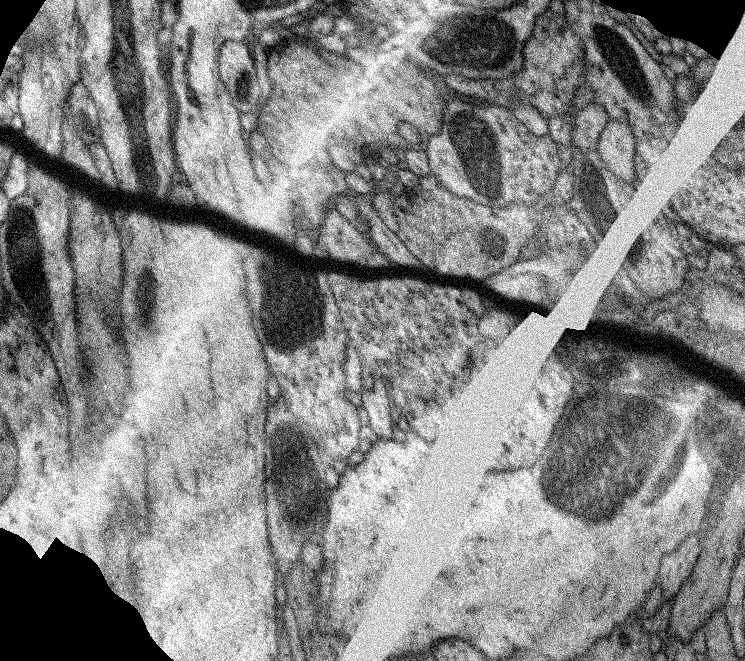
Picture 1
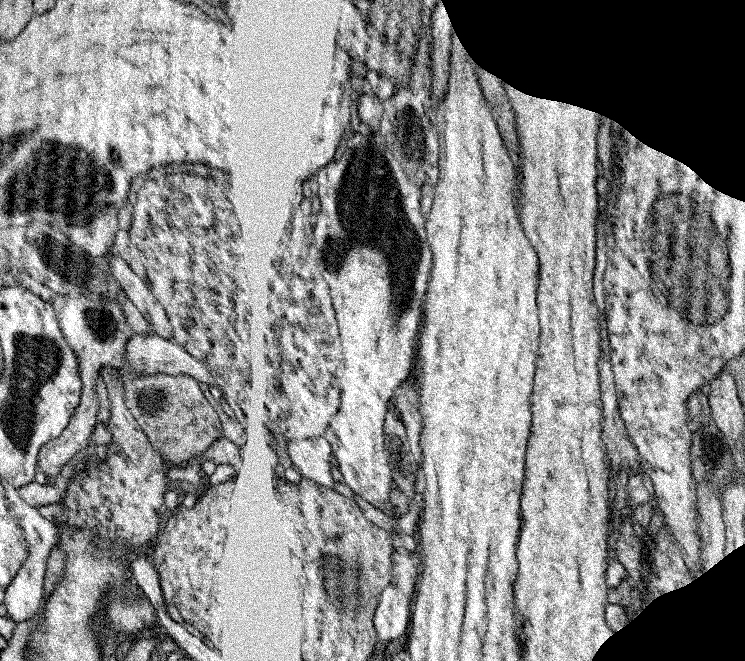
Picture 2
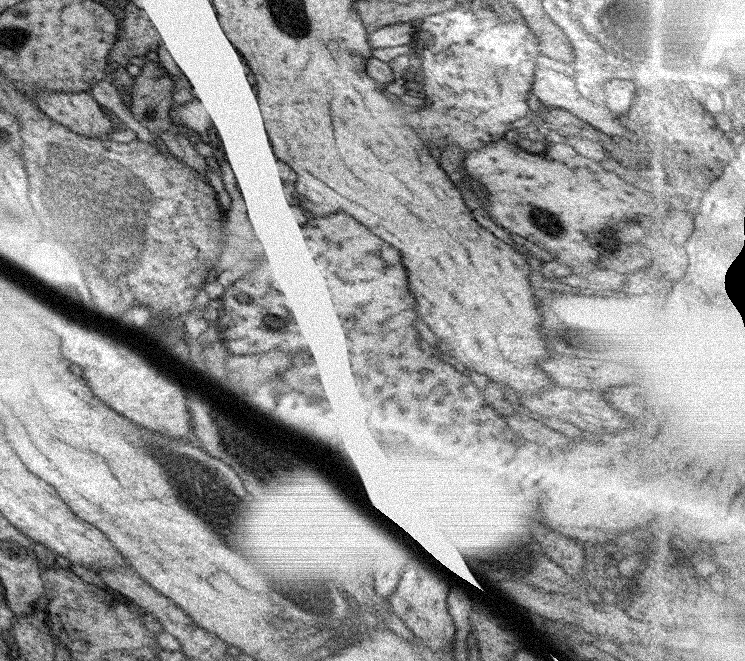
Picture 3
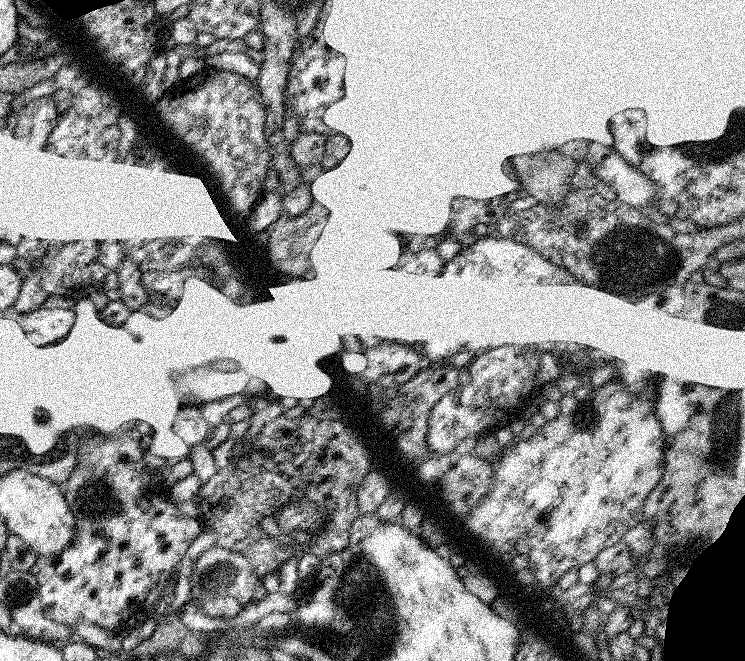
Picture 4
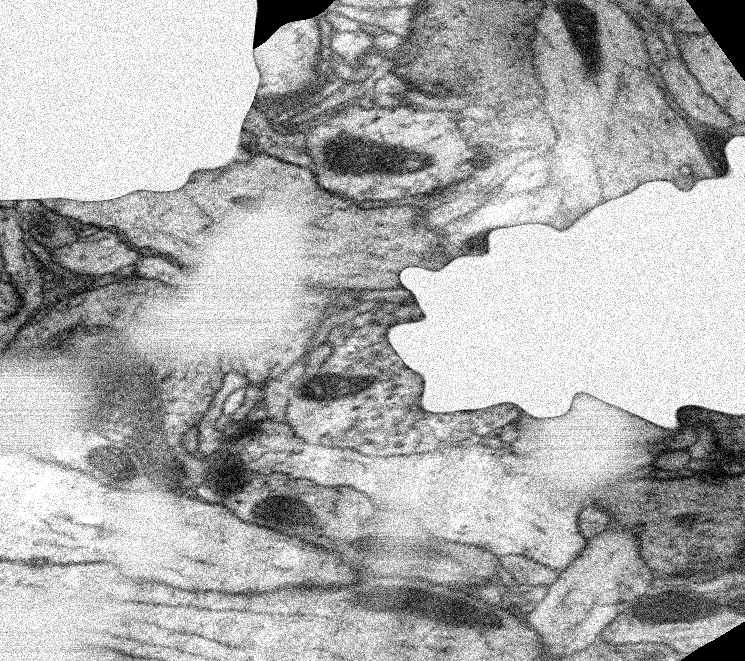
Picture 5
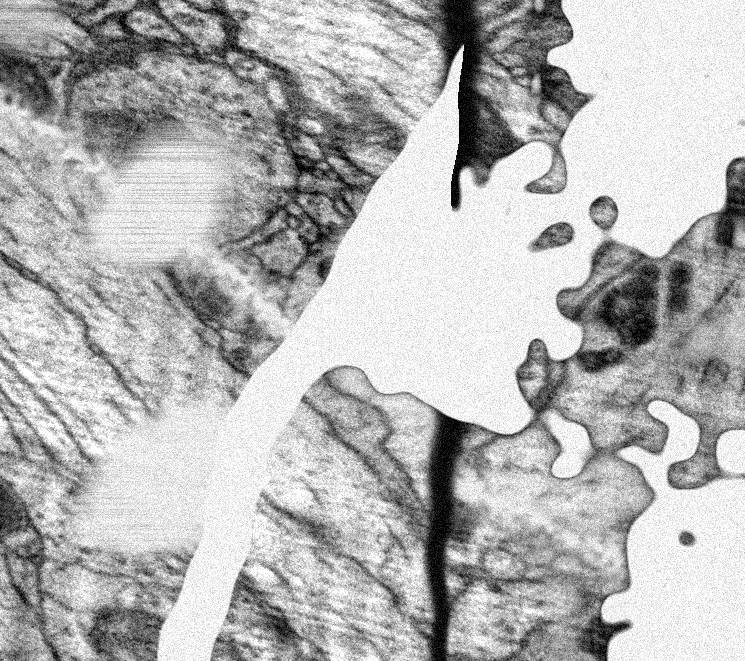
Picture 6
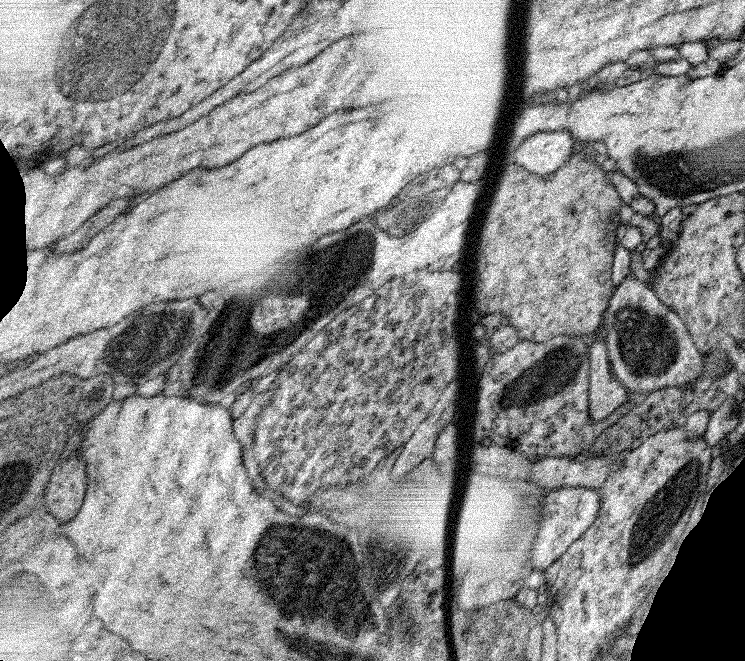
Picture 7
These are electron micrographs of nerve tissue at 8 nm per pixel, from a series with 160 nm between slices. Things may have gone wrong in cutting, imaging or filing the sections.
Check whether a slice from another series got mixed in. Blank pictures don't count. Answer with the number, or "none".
4

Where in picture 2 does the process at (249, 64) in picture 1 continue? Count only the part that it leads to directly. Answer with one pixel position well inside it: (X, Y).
(392, 618)

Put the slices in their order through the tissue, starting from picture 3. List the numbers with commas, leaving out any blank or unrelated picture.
3, 5, 6, 2, 7, 1

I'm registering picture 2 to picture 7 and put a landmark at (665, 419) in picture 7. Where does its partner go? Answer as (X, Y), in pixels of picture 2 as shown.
(41, 588)

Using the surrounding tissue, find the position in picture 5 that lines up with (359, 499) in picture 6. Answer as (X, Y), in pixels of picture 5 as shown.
(391, 567)

